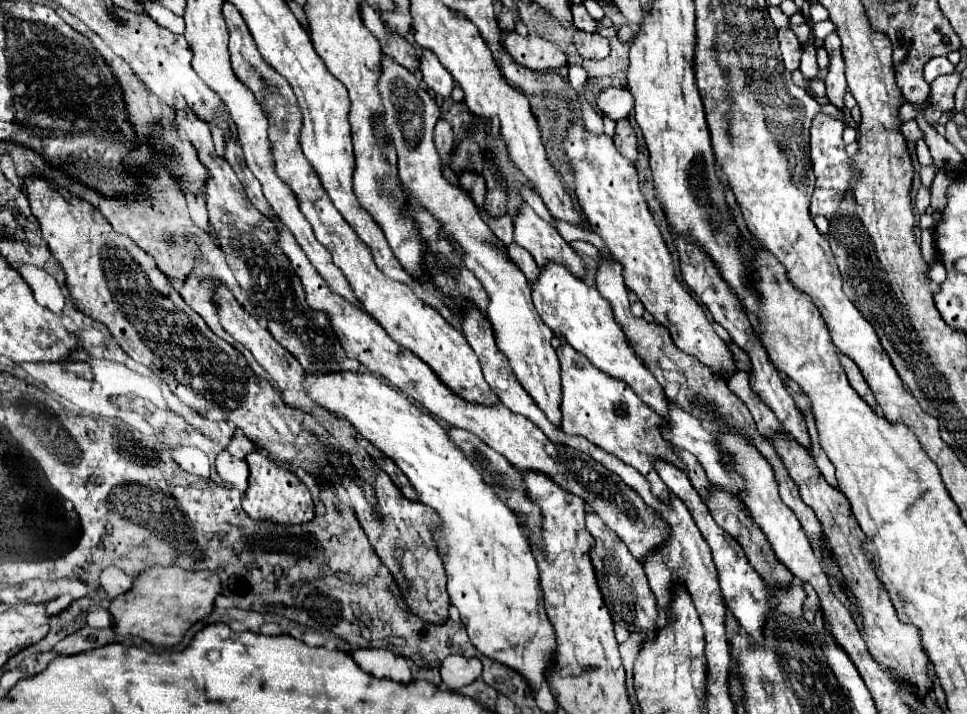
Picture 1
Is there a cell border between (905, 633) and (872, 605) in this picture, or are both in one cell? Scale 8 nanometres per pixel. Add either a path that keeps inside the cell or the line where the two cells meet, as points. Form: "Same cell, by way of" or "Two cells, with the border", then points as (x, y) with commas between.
Same cell, by way of (888, 618)

